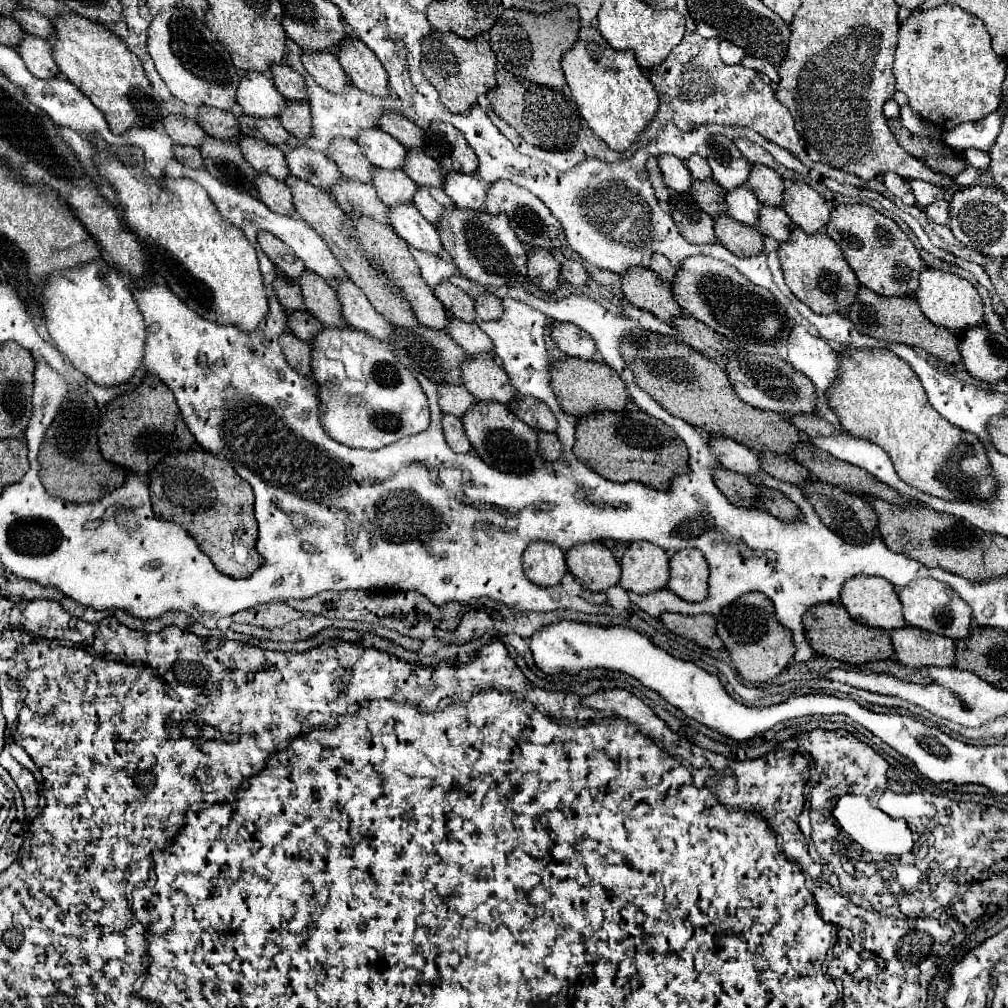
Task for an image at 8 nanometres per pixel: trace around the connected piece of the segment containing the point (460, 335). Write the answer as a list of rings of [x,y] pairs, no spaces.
[[[449,317],[449,327],[447,333],[451,339],[465,349],[469,355],[481,355],[481,353],[493,353],[491,339],[479,329],[477,323],[465,323],[459,319]]]

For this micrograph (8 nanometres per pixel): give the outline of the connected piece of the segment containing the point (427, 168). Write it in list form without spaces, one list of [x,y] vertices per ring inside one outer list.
[[[423,149],[421,151],[407,151],[403,169],[419,187],[423,187],[423,185],[441,187],[443,185],[441,165],[435,159],[431,159]]]

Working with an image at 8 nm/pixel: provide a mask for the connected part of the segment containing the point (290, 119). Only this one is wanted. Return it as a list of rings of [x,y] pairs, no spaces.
[[[287,101],[285,103],[285,111],[281,111],[279,115],[283,127],[299,137],[305,139],[311,135],[311,111],[309,111],[309,103],[295,103],[295,101]]]

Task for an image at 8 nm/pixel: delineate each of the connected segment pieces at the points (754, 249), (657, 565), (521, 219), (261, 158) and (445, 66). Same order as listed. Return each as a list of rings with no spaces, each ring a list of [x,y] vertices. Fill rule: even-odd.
[[[729,215],[715,219],[715,237],[737,257],[749,257],[763,251],[763,235],[755,227],[745,227]]]
[[[631,543],[621,557],[621,581],[623,589],[635,591],[639,595],[661,589],[669,579],[669,557],[667,553],[649,543]]]
[[[499,179],[495,183],[489,185],[487,189],[487,201],[485,201],[485,209],[489,213],[505,213],[511,221],[511,227],[515,231],[515,235],[531,245],[531,247],[543,247],[543,249],[557,249],[561,245],[565,245],[565,239],[563,239],[563,227],[561,223],[549,213],[549,209],[543,205],[541,199],[533,197],[527,189],[507,181],[507,179]]]
[[[241,135],[241,139],[237,139],[237,145],[255,171],[269,173],[279,181],[285,181],[285,175],[289,175],[283,149],[273,147],[271,143],[261,143],[257,137],[249,135]]]
[[[435,31],[425,37],[425,49],[421,59],[421,71],[439,91],[441,103],[453,113],[465,113],[473,103],[477,103],[479,93],[487,93],[495,83],[495,55],[489,41],[483,35],[477,39],[461,39],[453,31]],[[431,43],[431,45],[429,45]]]

